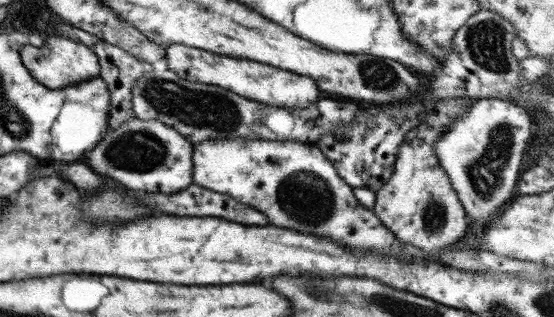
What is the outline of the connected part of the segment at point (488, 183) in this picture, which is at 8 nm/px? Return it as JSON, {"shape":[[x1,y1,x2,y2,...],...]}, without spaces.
{"shape":[[479,98,448,125,434,143,434,152,463,206,467,220,486,226,516,195,519,169,529,131,530,115,521,105,502,99]]}

